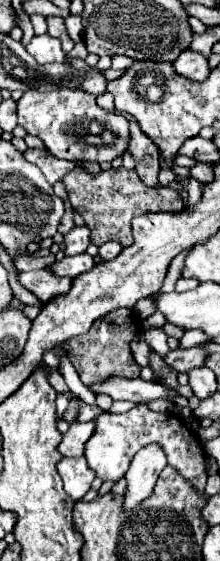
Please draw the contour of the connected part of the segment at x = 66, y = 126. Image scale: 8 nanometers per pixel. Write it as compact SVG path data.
M55 88L49 92L29 90L17 100L19 126L41 138L55 158L83 162L111 162L129 146L129 120L97 106L95 96L79 88Z

